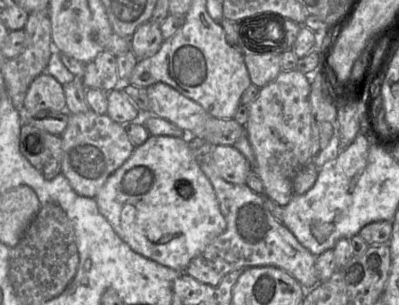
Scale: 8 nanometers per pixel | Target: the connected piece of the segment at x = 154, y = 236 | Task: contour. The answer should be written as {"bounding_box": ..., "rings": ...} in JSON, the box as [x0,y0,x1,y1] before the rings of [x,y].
{"bounding_box":[95,136,226,272],"rings":[[[152,136],[141,146],[135,147],[129,159],[114,173],[112,173],[95,197],[100,213],[108,220],[118,236],[126,242],[136,253],[171,268],[177,272],[185,272],[189,263],[226,229],[226,221],[221,214],[214,188],[207,176],[200,169],[187,138],[173,136]]]}

